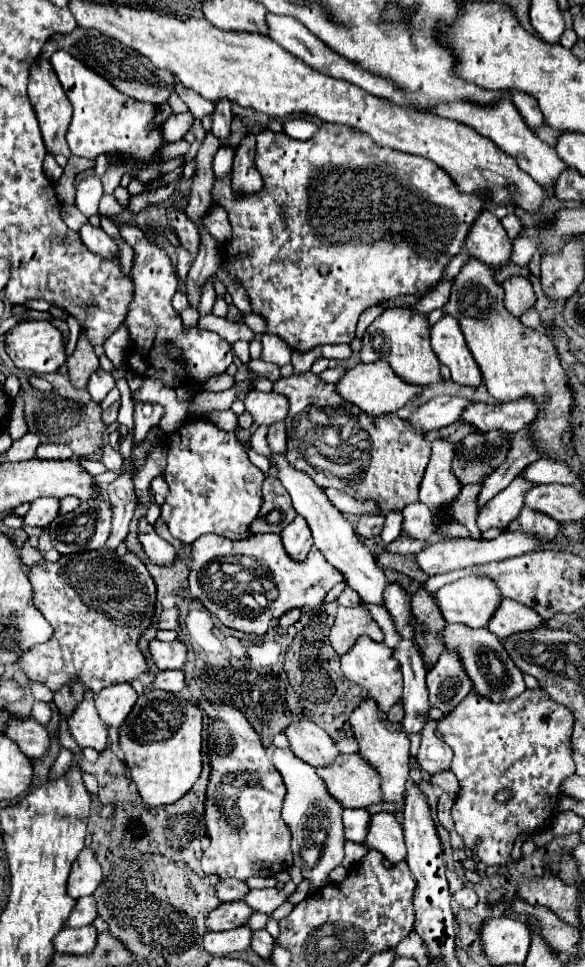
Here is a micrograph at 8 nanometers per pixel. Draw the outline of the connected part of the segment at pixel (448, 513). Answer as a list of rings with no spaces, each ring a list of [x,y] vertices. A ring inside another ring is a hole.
[[[482,483],[462,485],[462,491],[458,493],[458,497],[446,507],[440,507],[436,511],[436,519],[454,519],[470,531],[470,537],[479,540],[480,529],[476,525],[476,517],[478,517],[480,489],[482,489]]]

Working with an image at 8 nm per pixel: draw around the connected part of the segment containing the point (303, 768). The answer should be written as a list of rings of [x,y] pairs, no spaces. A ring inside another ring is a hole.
[[[272,749],[274,767],[280,771],[286,783],[286,795],[282,803],[282,819],[292,831],[292,851],[294,851],[294,865],[300,867],[304,879],[308,879],[316,889],[324,887],[332,869],[336,869],[344,859],[344,823],[342,811],[344,807],[328,793],[326,783],[322,777],[316,775],[316,769],[296,755],[290,749]],[[306,855],[314,855],[316,859],[308,861]]]

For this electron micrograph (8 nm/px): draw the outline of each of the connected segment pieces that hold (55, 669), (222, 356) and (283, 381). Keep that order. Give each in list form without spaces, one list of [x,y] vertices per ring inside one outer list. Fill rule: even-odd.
[[[102,547],[76,555],[60,555],[56,563],[40,559],[28,569],[28,573],[34,587],[34,605],[42,611],[48,623],[54,625],[54,635],[48,643],[30,647],[18,659],[18,665],[28,679],[44,683],[54,693],[72,681],[80,681],[84,689],[98,693],[114,683],[130,683],[148,671],[148,663],[138,649],[138,639],[152,625],[156,609],[156,585],[146,565],[132,551],[118,555],[118,551]]]
[[[122,223],[118,229],[122,237],[128,241],[128,245],[132,245],[134,249],[134,267],[130,271],[134,293],[132,293],[132,301],[128,305],[128,315],[124,321],[132,341],[132,351],[128,355],[130,369],[140,373],[142,377],[156,377],[170,385],[184,383],[190,377],[196,383],[204,383],[206,379],[218,373],[224,373],[226,367],[234,361],[232,345],[226,339],[222,339],[218,333],[212,333],[206,329],[184,333],[180,315],[176,315],[176,311],[172,309],[172,297],[178,289],[178,277],[172,271],[166,251],[150,243],[138,227]],[[174,345],[182,349],[180,359],[170,359],[170,347]]]
[[[312,371],[280,377],[274,391],[288,395],[290,401],[286,415],[288,461],[300,471],[312,473],[324,489],[334,487],[356,499],[376,499],[380,503],[380,515],[362,515],[358,519],[358,535],[366,539],[380,535],[384,517],[390,511],[418,501],[420,481],[430,461],[430,443],[424,431],[414,429],[394,413],[372,417],[360,411],[340,397],[334,383],[324,383]]]

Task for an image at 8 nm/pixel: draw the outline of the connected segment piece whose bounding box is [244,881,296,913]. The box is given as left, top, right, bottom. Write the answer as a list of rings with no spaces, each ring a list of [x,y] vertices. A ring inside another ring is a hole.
[[[288,881],[282,889],[250,889],[248,895],[244,897],[244,903],[248,903],[252,909],[262,911],[262,913],[272,913],[278,909],[288,897],[296,891],[296,883]]]

